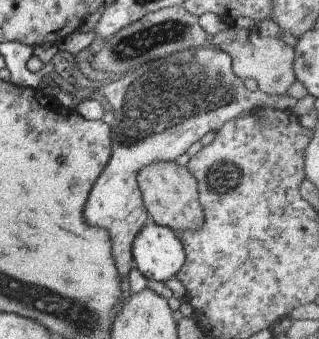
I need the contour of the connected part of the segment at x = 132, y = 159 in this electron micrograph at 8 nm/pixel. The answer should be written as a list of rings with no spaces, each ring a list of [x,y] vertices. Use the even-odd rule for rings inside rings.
[[[214,45],[181,49],[179,54],[163,57],[162,60],[141,63],[133,72],[104,82],[100,93],[111,105],[114,113],[114,121],[110,125],[111,154],[87,195],[83,206],[83,220],[85,224],[101,226],[111,232],[111,254],[119,278],[125,278],[125,274],[133,267],[131,243],[149,218],[136,183],[136,174],[140,168],[157,161],[177,160],[178,156],[203,134],[207,134],[209,130],[218,131],[223,123],[233,119],[239,112],[249,113],[254,107],[291,111],[297,101],[287,93],[268,95],[259,90],[247,91],[243,81],[232,71],[231,59]]]

